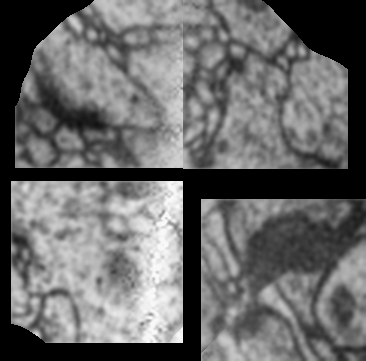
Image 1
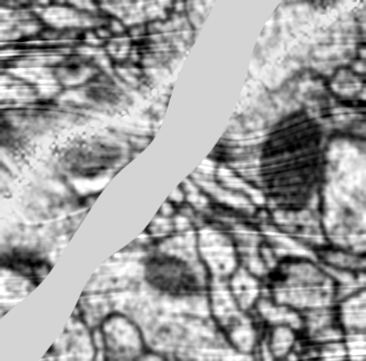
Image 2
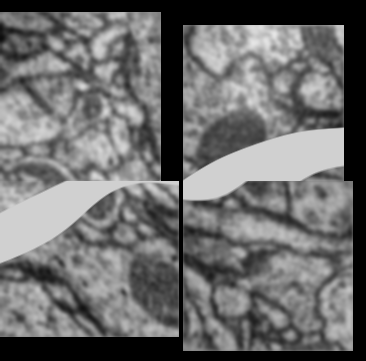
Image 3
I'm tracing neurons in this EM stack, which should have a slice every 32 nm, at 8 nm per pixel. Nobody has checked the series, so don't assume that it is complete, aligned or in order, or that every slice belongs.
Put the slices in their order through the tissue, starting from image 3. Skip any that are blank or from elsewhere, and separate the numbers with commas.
3, 2, 1

